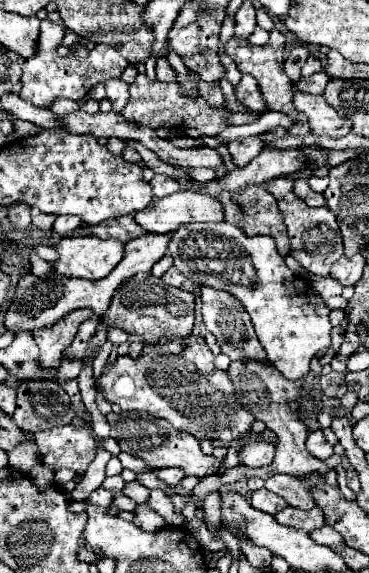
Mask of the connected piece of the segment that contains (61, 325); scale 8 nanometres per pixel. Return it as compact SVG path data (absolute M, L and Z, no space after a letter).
M76 310L58 320L52 328L36 330L34 332L34 342L40 348L38 364L44 368L58 368L60 366L60 356L62 352L72 344L78 326L92 316L92 310Z

